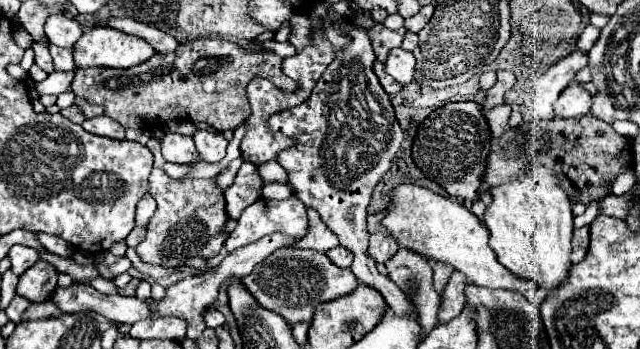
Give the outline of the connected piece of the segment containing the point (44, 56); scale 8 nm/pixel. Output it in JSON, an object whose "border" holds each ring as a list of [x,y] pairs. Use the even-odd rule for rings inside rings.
{"border":[[[32,43],[32,51],[34,51],[34,63],[38,67],[42,67],[46,73],[52,73],[52,57],[50,57],[50,51],[48,47],[40,45],[40,43]]]}

